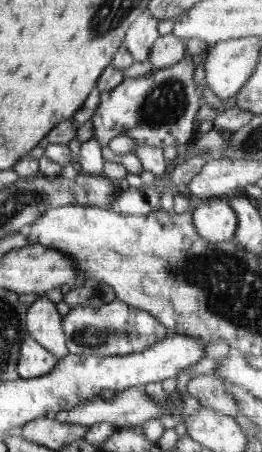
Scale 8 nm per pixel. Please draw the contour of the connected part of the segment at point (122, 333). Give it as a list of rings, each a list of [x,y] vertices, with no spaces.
[[[114,300],[109,304],[92,308],[76,306],[63,318],[63,331],[69,354],[86,356],[126,356],[142,351],[162,341],[168,335],[168,329],[152,314]]]

